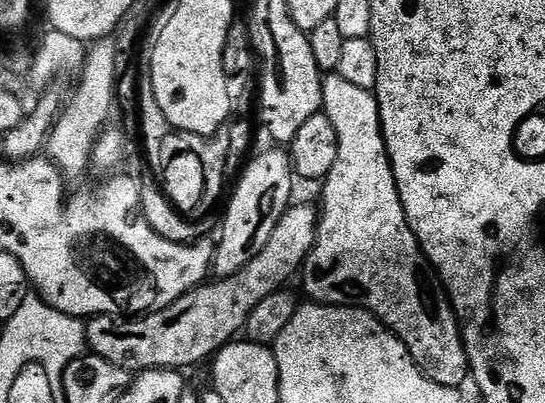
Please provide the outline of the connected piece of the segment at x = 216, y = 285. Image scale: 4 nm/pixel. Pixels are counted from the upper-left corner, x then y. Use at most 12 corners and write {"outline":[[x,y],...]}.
{"outline":[[317,206],[286,208],[240,273],[163,311],[85,324],[131,373],[183,369],[239,338],[301,272]]}

